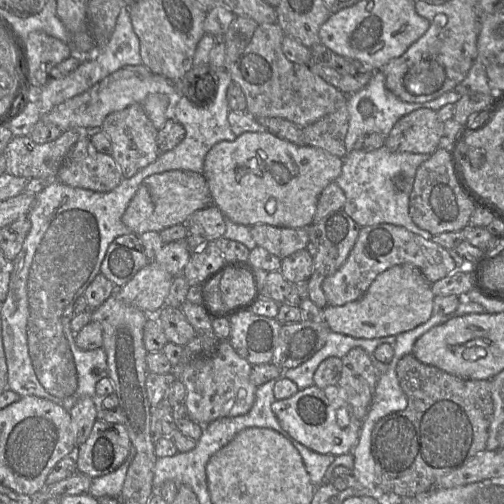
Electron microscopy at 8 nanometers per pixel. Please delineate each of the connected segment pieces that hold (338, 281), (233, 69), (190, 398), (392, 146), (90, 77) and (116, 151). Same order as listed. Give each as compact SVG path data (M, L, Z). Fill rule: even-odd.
M387 223L362 227L347 260L322 283L328 305L343 306L360 299L379 274L402 264L418 268L430 283L443 279L457 268L448 250L403 227Z
M259 24L247 46L227 72L243 91L246 112L254 118L279 117L299 127L315 123L347 103L348 96L314 74L307 65L289 61L282 51L285 34L277 24Z
M219 341L211 354L197 357L181 367L178 379L186 388L185 413L203 427L218 418L247 414L257 390L250 381L251 370L252 365L240 357L228 341Z
M417 109L394 124L385 139L385 146L392 152L431 155L439 148L443 126L436 111Z
M82 60L79 66L62 79L49 79L39 90L40 117L60 103L90 89L103 78L100 65L92 60Z
M134 104L109 114L100 129L111 142L111 156L116 161L124 178L134 176L138 171L154 162L160 154L157 146L158 130L147 117L142 104Z

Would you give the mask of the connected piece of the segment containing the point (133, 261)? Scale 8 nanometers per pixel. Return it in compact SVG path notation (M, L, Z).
M132 232L117 237L108 247L100 272L116 288L128 283L139 270L149 264L145 249Z

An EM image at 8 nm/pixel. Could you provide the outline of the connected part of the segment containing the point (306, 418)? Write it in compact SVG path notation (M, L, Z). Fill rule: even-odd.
M314 384L290 398L276 400L271 409L293 439L317 453L334 456L348 454L358 442L362 422L354 417L345 392L338 386L319 388Z

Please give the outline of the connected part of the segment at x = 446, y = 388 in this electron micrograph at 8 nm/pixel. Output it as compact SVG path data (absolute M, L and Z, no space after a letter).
M412 354L396 364L399 385L407 397L406 409L380 419L371 434L371 452L376 463L375 486L402 500L437 488L437 481L486 450L493 417L491 380L462 379L436 367L423 364Z

